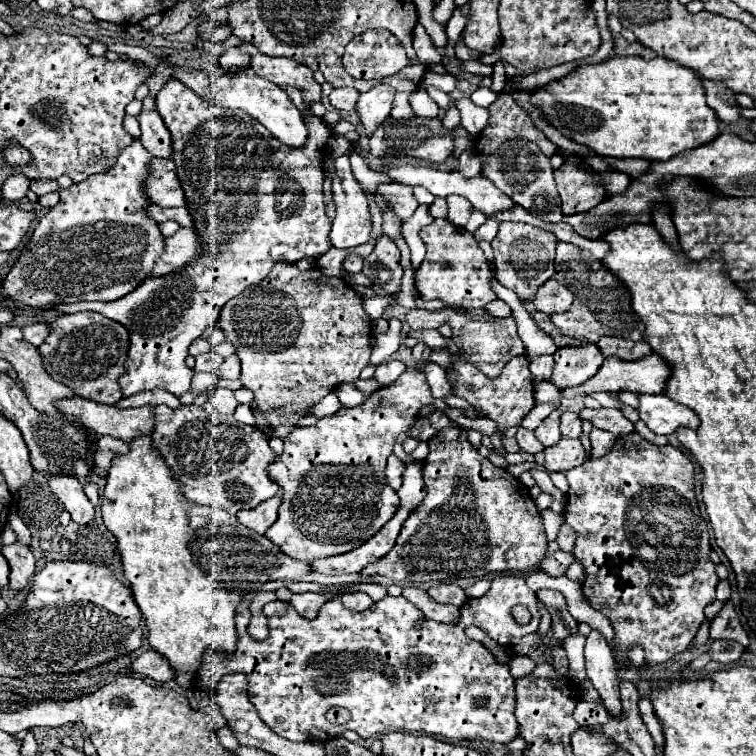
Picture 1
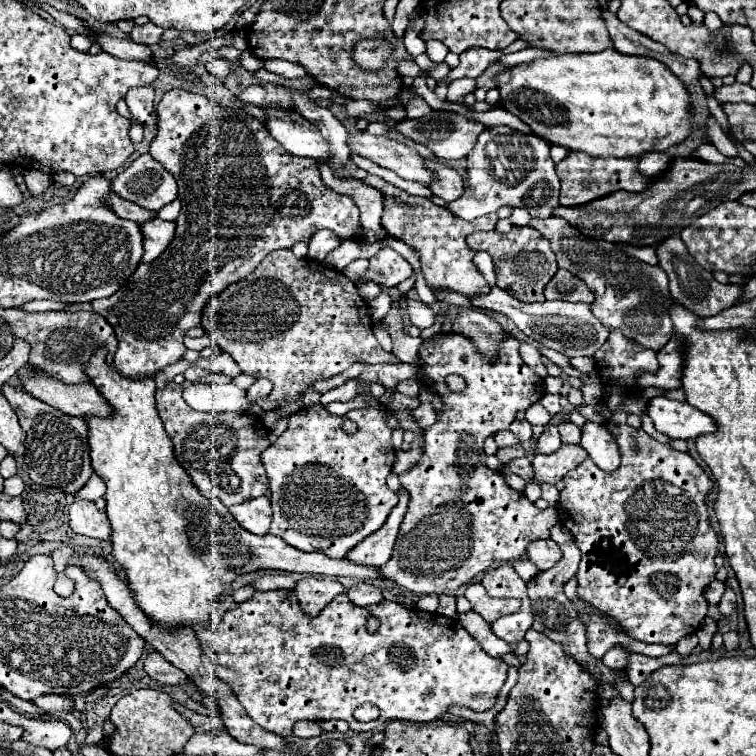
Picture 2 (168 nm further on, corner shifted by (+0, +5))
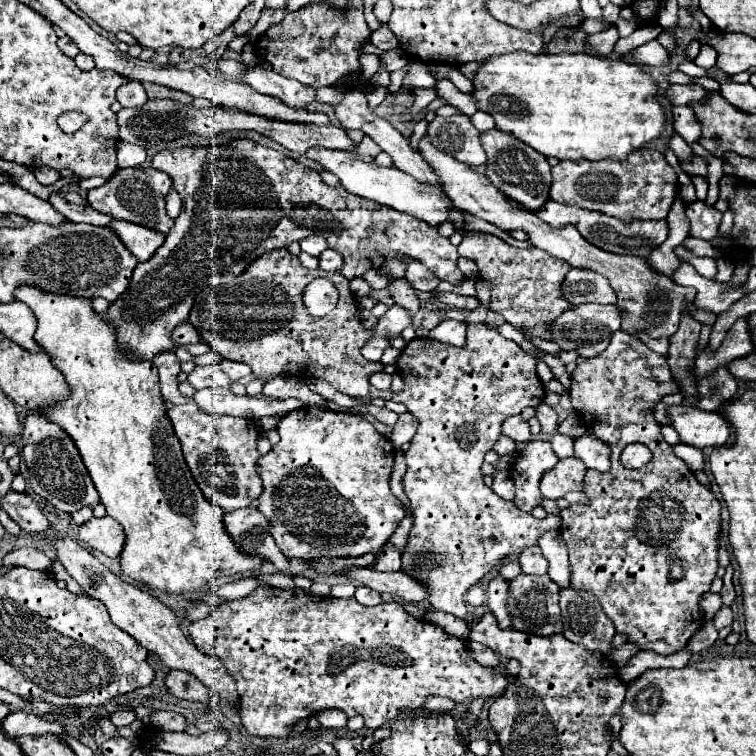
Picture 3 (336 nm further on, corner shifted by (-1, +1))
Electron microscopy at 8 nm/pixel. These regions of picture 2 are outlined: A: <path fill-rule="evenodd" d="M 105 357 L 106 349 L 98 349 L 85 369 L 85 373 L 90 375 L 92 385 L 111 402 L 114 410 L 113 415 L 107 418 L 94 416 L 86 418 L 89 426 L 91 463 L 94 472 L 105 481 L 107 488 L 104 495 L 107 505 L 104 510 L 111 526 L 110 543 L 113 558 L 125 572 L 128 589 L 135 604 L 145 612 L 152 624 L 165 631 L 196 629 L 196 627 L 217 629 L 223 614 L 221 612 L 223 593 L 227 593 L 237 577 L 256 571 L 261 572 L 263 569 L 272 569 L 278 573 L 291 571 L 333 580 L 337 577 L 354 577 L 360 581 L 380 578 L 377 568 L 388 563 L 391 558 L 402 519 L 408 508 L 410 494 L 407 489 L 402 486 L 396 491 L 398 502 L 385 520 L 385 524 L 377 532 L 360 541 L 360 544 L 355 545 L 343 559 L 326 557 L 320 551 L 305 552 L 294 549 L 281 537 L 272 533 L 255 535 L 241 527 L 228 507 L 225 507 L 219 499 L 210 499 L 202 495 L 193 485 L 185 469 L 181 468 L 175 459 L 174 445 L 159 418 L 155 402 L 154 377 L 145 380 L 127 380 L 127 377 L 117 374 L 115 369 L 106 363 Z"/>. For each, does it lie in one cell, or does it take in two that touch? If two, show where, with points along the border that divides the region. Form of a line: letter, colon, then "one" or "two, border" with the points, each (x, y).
A: two, border (343, 558), (356, 564), (365, 564), (376, 568)

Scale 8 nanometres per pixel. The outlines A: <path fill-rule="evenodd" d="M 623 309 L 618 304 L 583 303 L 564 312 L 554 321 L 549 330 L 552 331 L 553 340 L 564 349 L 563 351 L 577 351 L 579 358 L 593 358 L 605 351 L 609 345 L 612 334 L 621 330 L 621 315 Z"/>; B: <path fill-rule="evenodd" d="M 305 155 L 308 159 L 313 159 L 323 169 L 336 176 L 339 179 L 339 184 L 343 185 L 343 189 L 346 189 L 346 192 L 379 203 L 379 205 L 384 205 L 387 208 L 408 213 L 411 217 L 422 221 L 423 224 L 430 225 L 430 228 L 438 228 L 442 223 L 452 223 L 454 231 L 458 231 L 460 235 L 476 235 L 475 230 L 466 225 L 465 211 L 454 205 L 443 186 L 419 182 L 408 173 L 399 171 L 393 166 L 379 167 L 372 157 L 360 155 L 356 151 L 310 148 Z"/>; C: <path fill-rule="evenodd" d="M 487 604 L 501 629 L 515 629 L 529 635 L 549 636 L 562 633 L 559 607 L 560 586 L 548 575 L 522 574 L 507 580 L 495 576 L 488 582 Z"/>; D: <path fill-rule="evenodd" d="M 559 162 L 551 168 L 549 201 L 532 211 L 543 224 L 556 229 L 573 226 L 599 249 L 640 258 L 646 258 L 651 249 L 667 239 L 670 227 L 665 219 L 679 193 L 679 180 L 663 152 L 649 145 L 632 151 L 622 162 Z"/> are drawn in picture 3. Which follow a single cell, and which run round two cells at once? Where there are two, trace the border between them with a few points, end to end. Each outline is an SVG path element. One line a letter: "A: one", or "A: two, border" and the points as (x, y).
A: one
B: one
C: two, border (507, 580), (509, 592), (505, 609), (509, 616), (511, 627)
D: two, border (549, 200), (553, 199), (563, 204), (603, 212), (627, 223), (633, 220), (664, 220)

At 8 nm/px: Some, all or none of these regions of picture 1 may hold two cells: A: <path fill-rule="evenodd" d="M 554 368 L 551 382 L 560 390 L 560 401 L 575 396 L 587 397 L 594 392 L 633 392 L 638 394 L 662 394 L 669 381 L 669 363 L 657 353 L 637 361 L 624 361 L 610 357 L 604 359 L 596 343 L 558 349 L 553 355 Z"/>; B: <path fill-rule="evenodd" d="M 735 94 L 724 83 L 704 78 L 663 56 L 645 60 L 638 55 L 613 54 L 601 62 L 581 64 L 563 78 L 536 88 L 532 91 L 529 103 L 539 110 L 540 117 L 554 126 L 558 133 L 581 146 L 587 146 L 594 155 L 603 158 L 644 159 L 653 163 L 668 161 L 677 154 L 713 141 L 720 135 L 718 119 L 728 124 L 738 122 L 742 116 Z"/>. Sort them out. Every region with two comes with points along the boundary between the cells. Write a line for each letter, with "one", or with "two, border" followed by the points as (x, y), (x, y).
A: two, border (604, 359), (599, 369), (587, 381), (573, 387), (566, 387), (560, 391)
B: two, border (696, 73), (704, 90), (706, 103), (718, 118)

